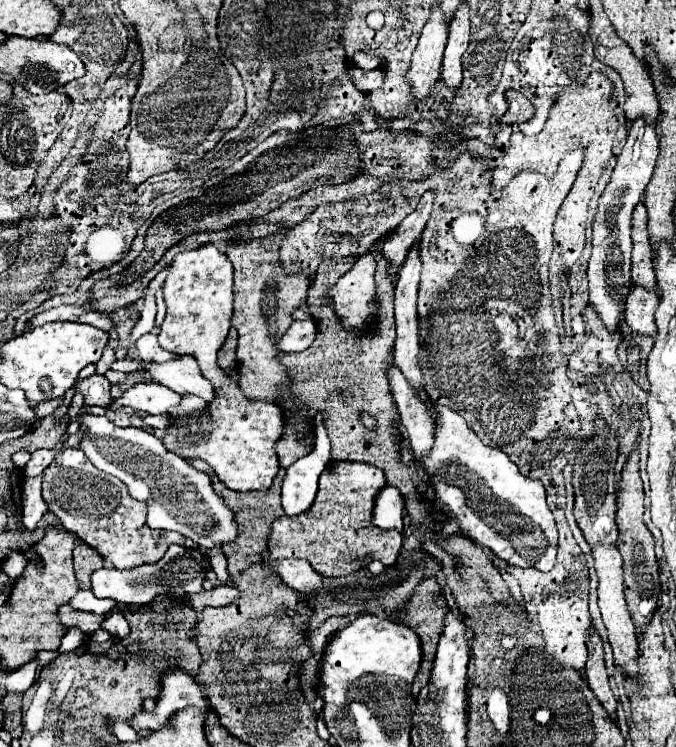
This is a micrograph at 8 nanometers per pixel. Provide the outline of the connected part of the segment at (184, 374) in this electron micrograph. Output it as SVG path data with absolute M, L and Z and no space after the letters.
M189 355L175 357L167 363L149 365L147 369L161 385L169 387L179 395L193 393L201 399L213 399L213 385L201 375L197 361L193 361Z

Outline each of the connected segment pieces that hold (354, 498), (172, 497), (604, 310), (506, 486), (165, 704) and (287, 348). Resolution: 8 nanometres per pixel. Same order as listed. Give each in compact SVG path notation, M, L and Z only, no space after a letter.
M329 461L321 473L319 491L309 511L297 517L281 517L273 521L269 533L269 547L273 561L295 557L305 559L324 577L349 575L365 567L369 561L379 559L387 567L393 565L401 549L399 531L383 531L371 523L373 503L377 491L385 485L381 469L357 461Z
M83 415L81 423L87 427L87 431L85 431L85 437L83 437L79 449L89 459L93 459L93 465L97 469L121 479L129 487L129 493L131 493L133 499L139 499L139 501L149 505L147 525L151 529L177 531L177 533L189 537L191 541L195 541L203 549L229 543L237 537L237 523L233 521L233 513L229 511L225 501L221 501L221 497L215 493L209 477L205 473L197 471L185 459L181 459L175 453L167 451L165 445L153 433L149 433L145 429L137 429L137 427L125 427L123 429L123 427L117 427L115 423L111 423L109 419L95 417L95 415Z
M637 119L631 123L627 143L617 157L611 181L607 183L603 195L599 197L599 207L593 219L593 253L589 259L589 297L593 309L599 313L601 321L609 331L617 331L623 321L625 299L631 291L631 215L641 199L647 183L651 181L655 161L659 155L659 139L655 125Z
M431 405L437 415L435 443L425 457L417 459L417 467L431 491L427 509L435 513L435 535L449 539L457 533L493 551L507 565L549 571L557 553L557 527L545 503L543 483L523 477L503 451L483 445L457 411Z
M169 667L159 677L161 693L155 697L155 709L153 711L137 711L131 719L131 727L135 731L139 729L157 729L163 727L163 723L179 709L187 705L205 705L207 697L201 685L193 681L193 677L187 671L181 671L181 667Z
M309 317L303 321L293 321L291 327L285 331L285 335L279 339L277 349L281 353L299 353L313 343L315 331L317 331L315 321Z

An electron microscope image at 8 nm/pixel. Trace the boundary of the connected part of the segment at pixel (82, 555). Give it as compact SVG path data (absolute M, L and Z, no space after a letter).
M79 541L77 547L75 547L75 553L73 553L73 561L79 563L79 587L81 589L89 589L89 581L91 581L91 573L99 567L103 567L103 557L91 549L87 543Z

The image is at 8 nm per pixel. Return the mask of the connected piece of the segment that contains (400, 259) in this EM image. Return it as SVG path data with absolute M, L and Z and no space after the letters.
M425 193L421 197L417 209L387 237L381 253L389 263L389 269L387 269L389 275L399 273L399 269L403 267L403 263L407 259L409 247L419 243L423 227L425 227L427 219L429 219L429 213L431 213L431 205L433 205L433 195Z

